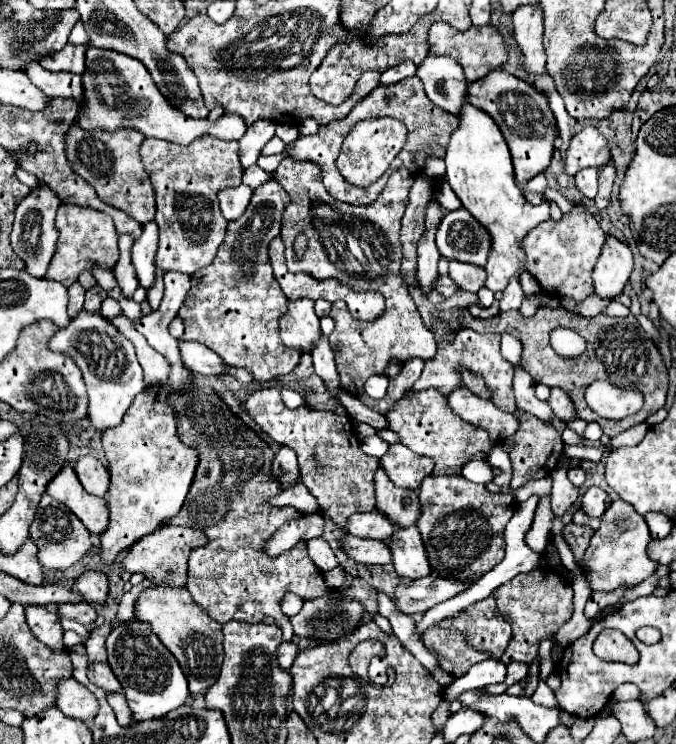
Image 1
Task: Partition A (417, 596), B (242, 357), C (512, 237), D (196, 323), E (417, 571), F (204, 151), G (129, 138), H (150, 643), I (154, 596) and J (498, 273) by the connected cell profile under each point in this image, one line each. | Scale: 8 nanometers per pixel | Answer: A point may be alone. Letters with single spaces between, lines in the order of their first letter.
A
B D
C J
E
F
G
H
I

